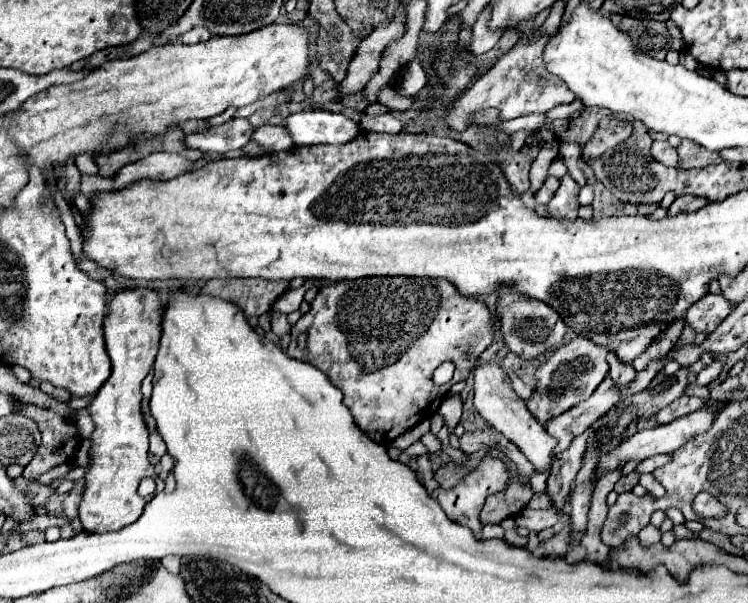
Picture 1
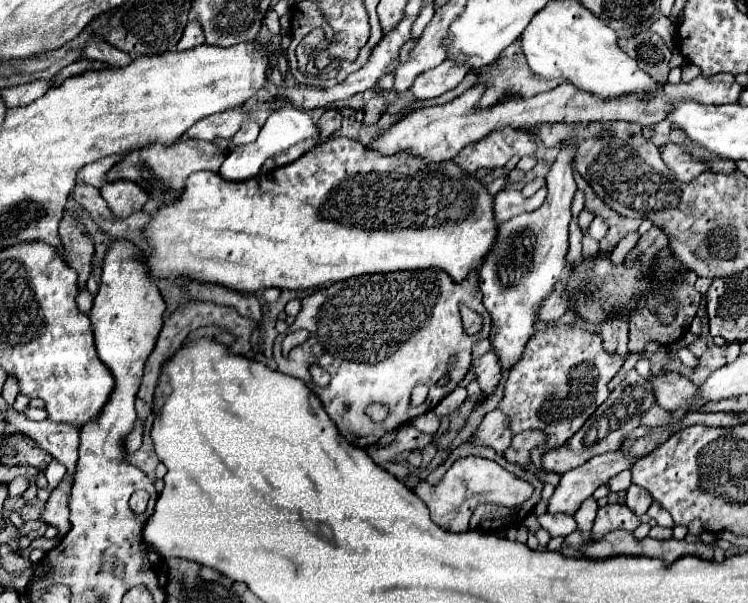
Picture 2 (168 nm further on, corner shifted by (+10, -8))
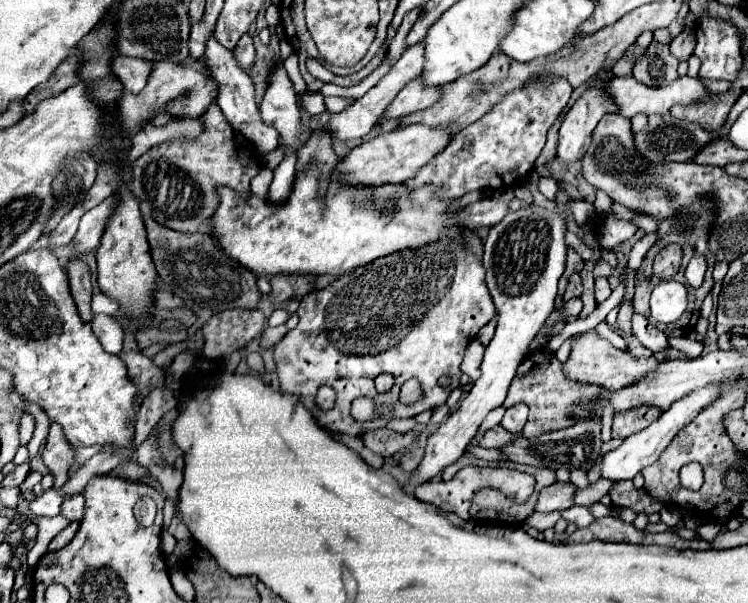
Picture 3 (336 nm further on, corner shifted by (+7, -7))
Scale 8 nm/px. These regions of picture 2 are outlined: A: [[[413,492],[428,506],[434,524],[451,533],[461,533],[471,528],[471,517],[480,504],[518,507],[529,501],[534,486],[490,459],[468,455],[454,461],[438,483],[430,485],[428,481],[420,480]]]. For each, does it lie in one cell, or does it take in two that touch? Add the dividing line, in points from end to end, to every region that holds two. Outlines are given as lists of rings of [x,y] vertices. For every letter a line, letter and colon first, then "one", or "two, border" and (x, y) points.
A: one

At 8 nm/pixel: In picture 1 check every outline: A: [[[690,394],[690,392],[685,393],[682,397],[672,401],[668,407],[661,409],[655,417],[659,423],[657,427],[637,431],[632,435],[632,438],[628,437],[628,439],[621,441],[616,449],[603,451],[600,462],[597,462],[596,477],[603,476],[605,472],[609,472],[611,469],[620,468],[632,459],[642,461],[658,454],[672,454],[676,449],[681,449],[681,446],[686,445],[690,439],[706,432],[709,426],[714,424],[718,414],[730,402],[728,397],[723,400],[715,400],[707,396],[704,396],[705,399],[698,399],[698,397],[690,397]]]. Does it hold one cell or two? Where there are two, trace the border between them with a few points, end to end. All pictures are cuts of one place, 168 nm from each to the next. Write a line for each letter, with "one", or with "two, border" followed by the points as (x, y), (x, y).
A: two, border (719, 400), (717, 406), (702, 406), (670, 422), (659, 424)

